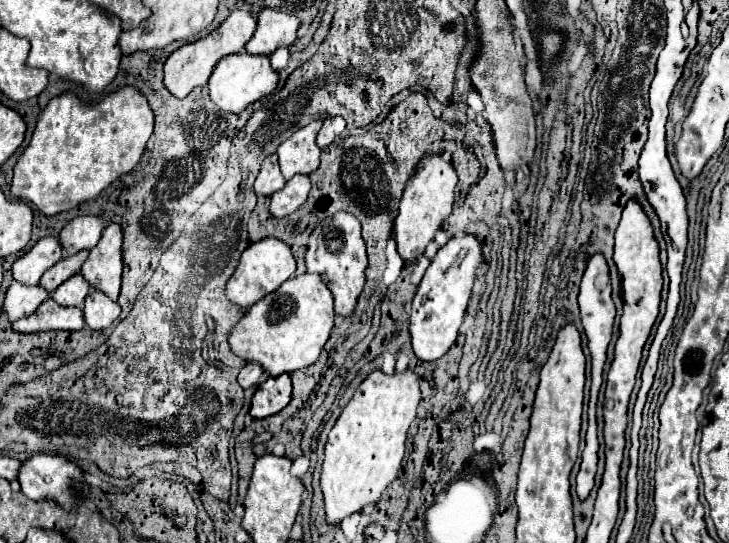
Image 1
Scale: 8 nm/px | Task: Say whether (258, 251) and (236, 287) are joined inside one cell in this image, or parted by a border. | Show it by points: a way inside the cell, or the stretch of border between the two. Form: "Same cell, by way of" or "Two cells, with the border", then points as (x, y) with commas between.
Same cell, by way of (248, 268)

